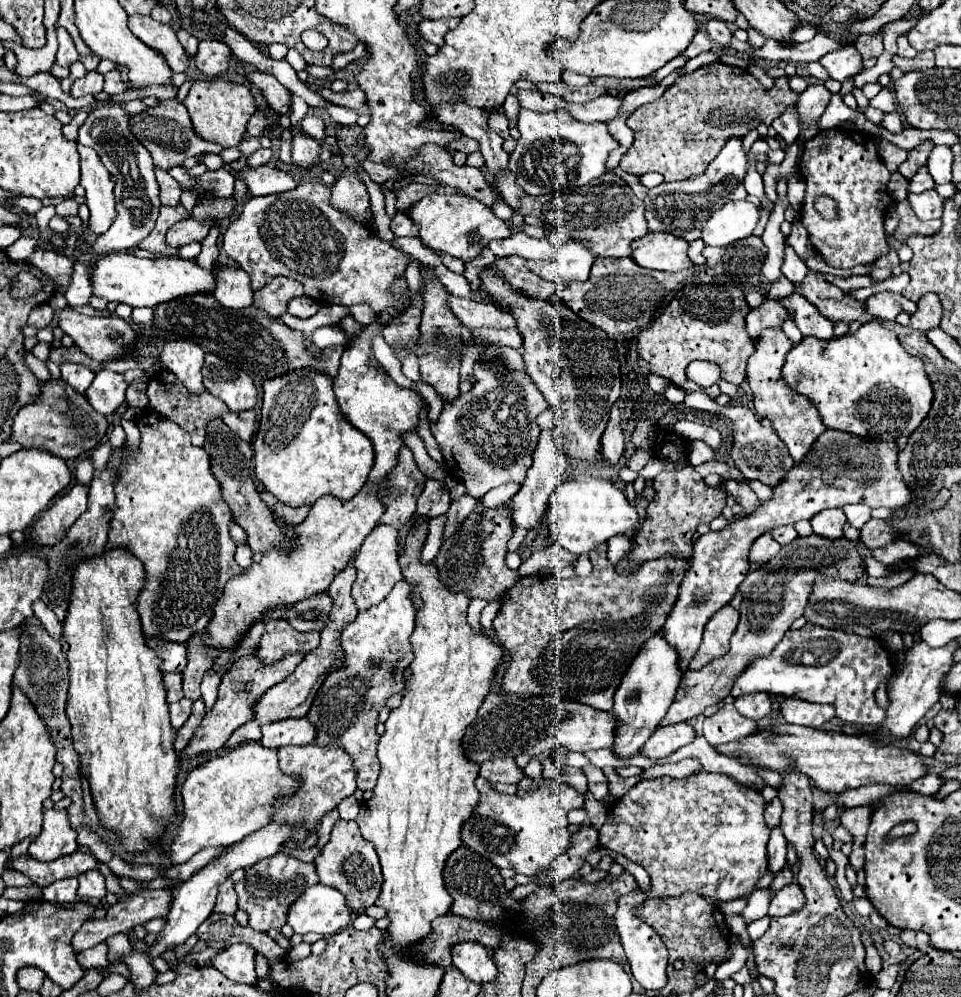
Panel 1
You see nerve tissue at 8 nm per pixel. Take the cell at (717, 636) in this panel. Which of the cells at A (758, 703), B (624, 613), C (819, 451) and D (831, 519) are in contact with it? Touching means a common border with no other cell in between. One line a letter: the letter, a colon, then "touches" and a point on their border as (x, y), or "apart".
A: apart
B: apart
C: touches (702, 632)
D: apart

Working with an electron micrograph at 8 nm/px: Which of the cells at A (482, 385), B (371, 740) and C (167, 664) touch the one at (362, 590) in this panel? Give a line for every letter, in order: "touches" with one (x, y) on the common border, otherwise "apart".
A: apart
B: touches (382, 599)
C: apart

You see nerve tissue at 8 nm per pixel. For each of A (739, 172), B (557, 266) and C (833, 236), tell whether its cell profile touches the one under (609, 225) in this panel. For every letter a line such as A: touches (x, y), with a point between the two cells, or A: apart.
A: touches (645, 216)
B: touches (584, 246)
C: apart

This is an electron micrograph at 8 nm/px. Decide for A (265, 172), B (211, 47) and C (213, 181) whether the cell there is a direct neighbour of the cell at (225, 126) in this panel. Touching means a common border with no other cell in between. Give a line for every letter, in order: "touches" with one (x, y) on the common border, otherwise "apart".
A: apart
B: touches (210, 79)
C: apart

